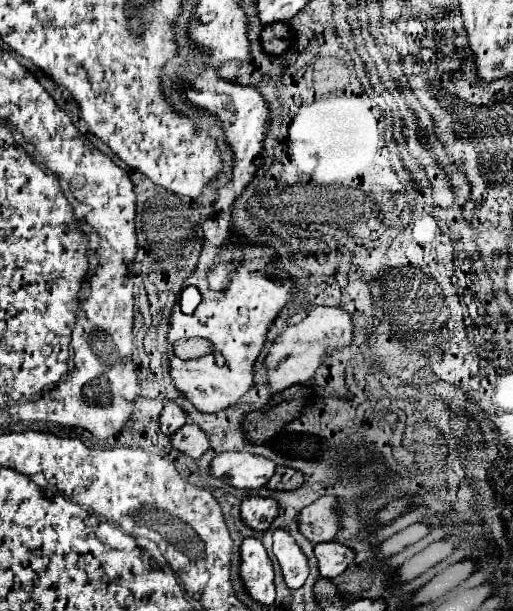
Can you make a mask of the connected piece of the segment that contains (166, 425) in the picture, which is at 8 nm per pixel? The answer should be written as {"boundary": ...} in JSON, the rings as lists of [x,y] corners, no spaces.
{"boundary":[[[167,401],[161,411],[161,431],[165,435],[173,435],[179,427],[187,423],[189,415],[177,401]]]}

